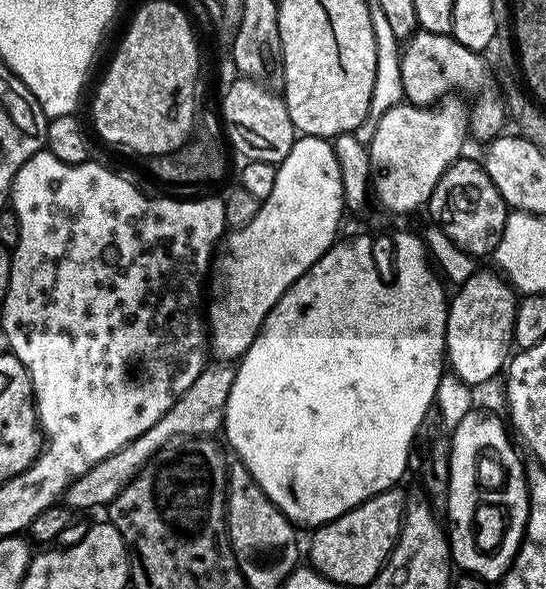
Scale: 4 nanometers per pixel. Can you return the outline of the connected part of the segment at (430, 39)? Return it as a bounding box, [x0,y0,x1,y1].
[400,29,506,144]

